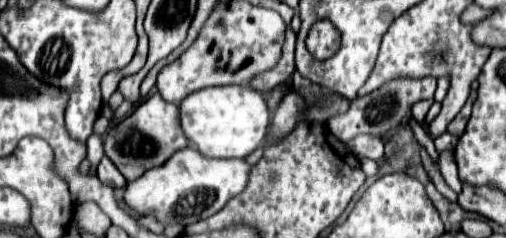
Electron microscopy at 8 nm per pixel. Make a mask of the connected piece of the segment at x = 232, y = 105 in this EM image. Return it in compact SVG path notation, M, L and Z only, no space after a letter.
M243 84L203 88L181 102L181 128L189 142L209 158L247 158L263 144L269 124L271 110L265 96Z

